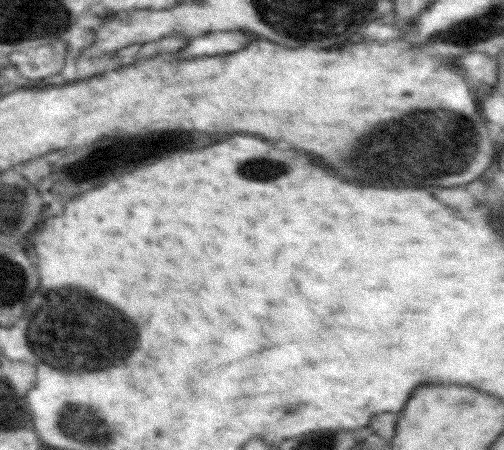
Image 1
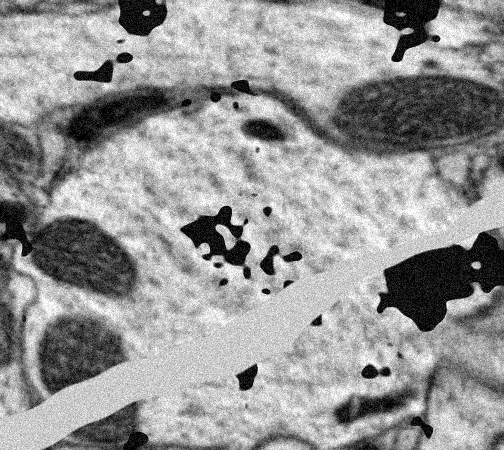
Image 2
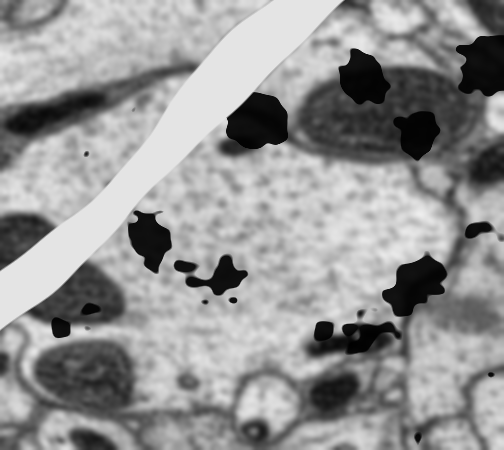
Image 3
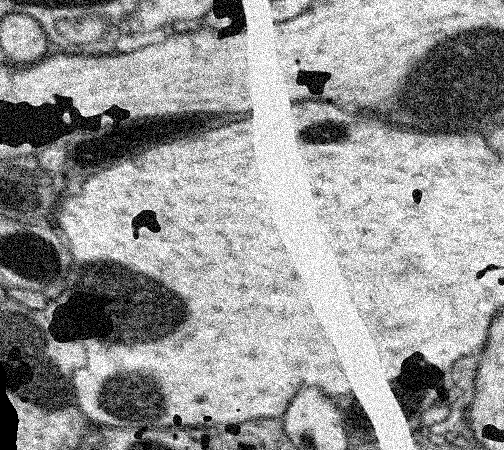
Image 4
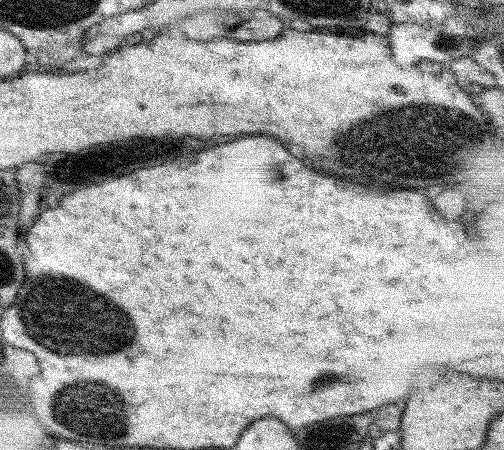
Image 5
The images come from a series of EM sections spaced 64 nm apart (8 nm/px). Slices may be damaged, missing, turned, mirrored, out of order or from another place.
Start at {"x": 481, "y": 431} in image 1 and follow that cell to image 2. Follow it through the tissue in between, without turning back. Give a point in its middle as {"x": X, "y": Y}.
{"x": 461, "y": 425}

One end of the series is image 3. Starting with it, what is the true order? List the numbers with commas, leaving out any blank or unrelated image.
3, 2, 5, 4, 1

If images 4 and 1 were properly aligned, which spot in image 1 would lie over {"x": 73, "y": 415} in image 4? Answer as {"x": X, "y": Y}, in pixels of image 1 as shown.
{"x": 26, "y": 435}

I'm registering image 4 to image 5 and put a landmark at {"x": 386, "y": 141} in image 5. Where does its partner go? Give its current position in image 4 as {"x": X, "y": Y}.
{"x": 432, "y": 78}

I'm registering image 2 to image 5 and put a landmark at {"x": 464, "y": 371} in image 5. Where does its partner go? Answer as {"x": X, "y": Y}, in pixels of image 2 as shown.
{"x": 480, "y": 388}

